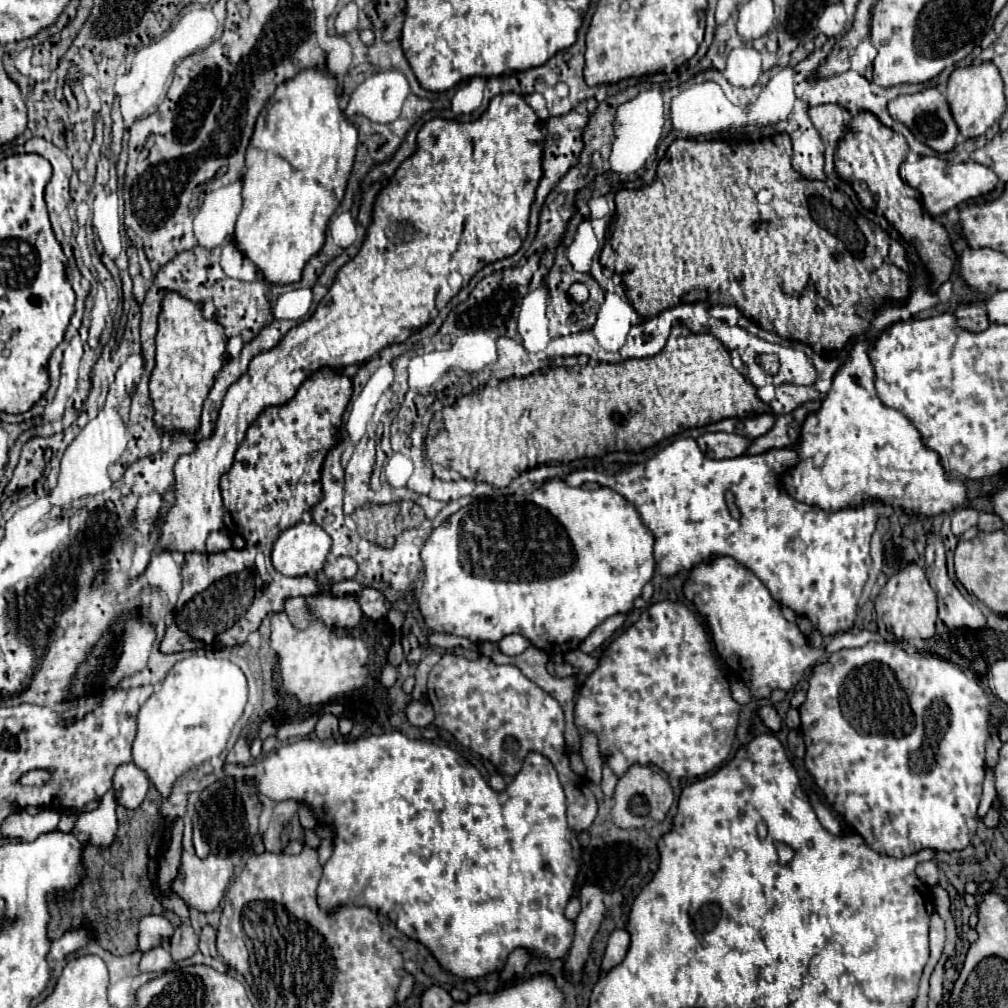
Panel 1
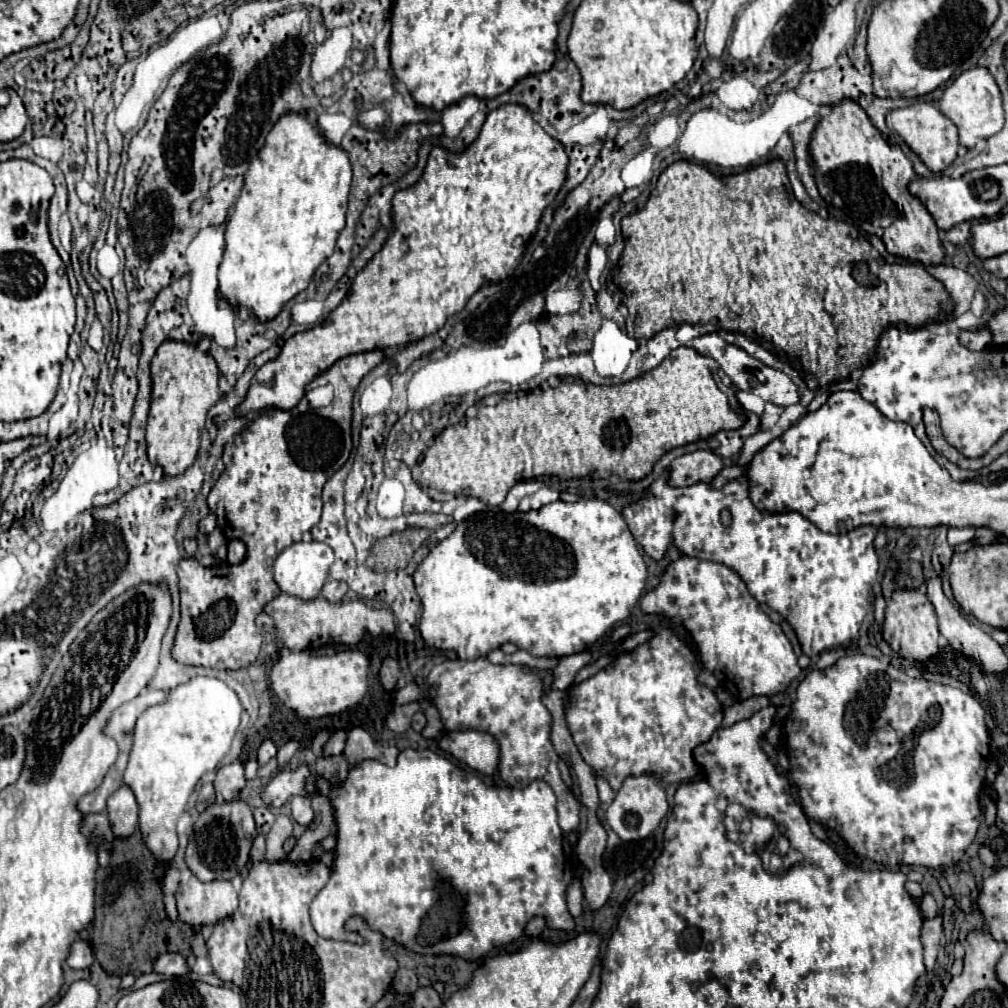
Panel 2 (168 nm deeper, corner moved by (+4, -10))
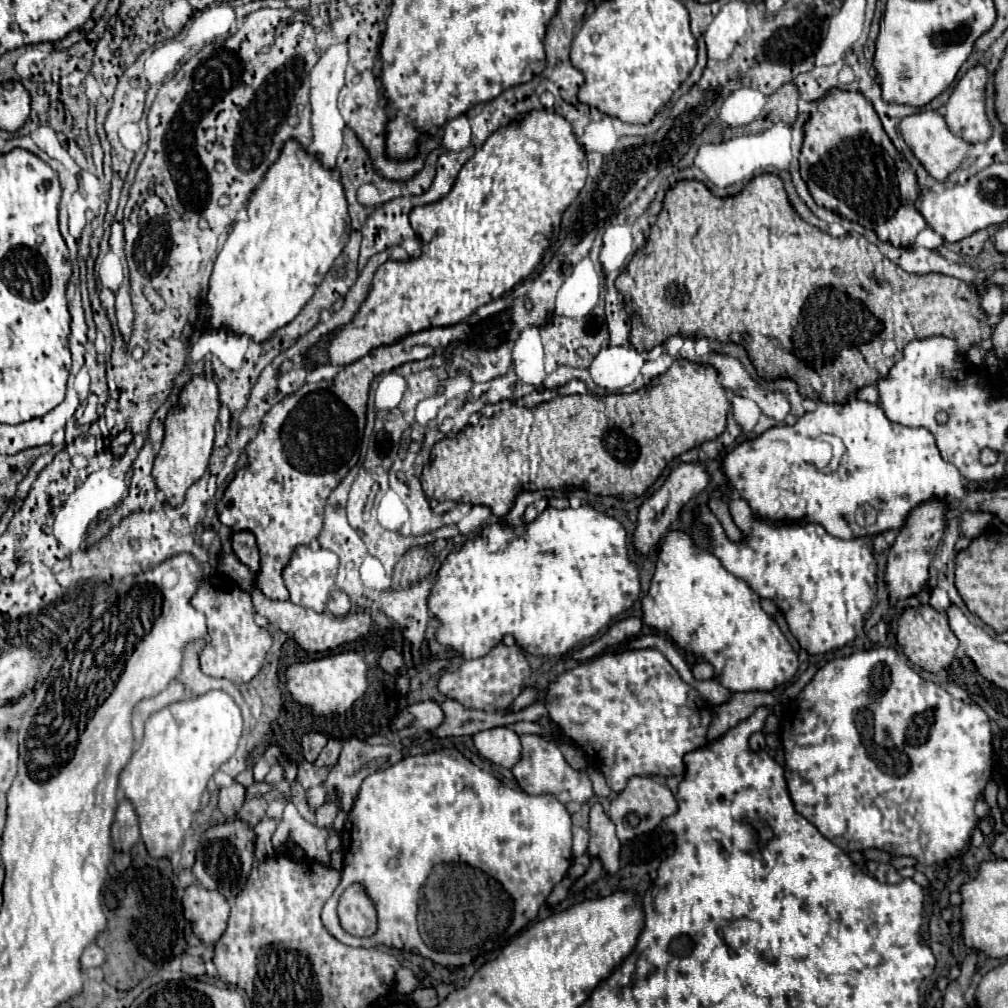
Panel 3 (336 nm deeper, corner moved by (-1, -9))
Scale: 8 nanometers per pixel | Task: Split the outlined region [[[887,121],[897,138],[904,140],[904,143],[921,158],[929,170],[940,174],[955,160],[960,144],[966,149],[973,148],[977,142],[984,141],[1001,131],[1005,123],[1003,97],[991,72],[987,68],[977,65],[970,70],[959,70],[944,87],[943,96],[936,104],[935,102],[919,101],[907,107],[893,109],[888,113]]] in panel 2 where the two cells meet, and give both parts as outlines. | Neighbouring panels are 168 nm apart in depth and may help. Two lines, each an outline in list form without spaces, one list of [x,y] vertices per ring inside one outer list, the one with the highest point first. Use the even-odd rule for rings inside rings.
[[[978,65],[970,70],[959,70],[944,87],[943,96],[936,104],[939,110],[955,124],[959,144],[966,149],[973,148],[977,142],[999,133],[1005,123],[1003,97],[999,86],[991,72]]]
[[[919,101],[910,106],[893,109],[888,113],[889,127],[904,140],[904,143],[921,158],[932,172],[940,174],[948,168],[958,154],[958,130],[950,118],[947,118],[935,102]]]

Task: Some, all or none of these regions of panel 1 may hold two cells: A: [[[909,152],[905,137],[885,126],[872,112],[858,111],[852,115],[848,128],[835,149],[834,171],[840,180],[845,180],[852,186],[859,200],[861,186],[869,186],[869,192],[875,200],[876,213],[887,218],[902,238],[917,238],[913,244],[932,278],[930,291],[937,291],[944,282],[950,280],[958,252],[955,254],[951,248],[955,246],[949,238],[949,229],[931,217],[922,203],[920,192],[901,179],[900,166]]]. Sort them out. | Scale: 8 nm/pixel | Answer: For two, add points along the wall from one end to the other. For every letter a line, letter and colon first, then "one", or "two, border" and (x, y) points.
A: one

